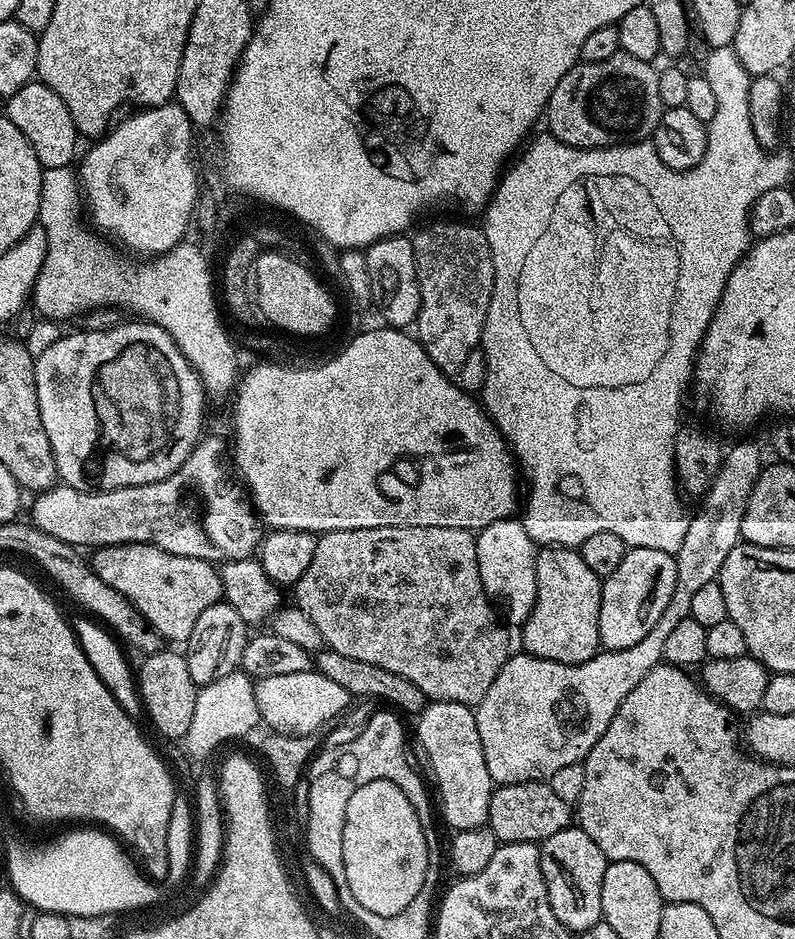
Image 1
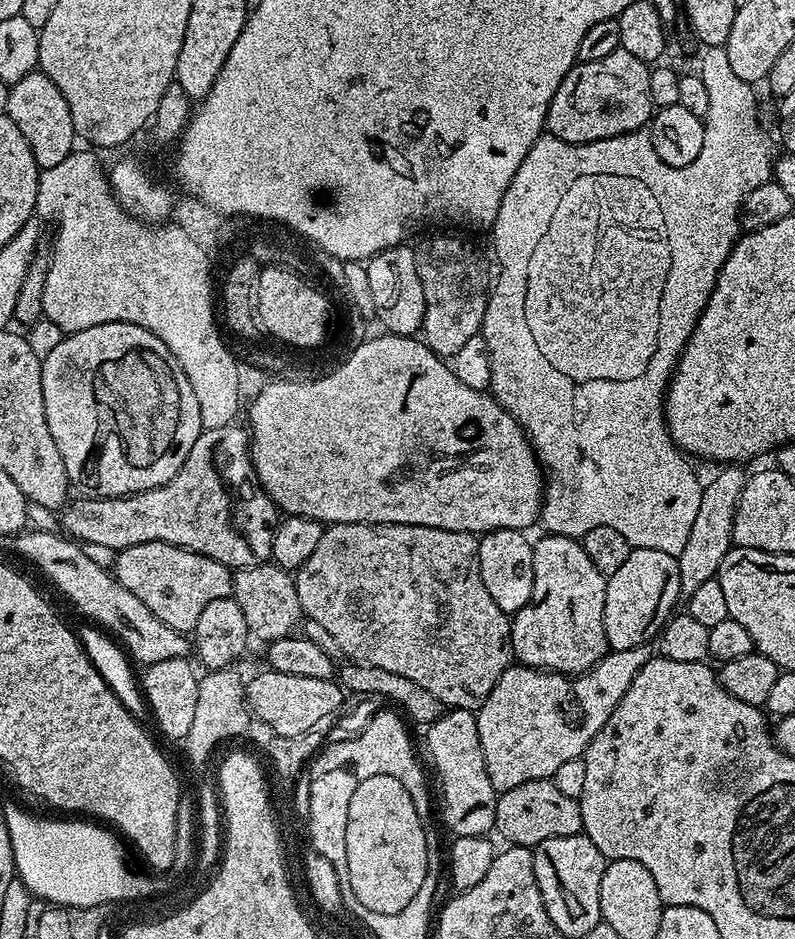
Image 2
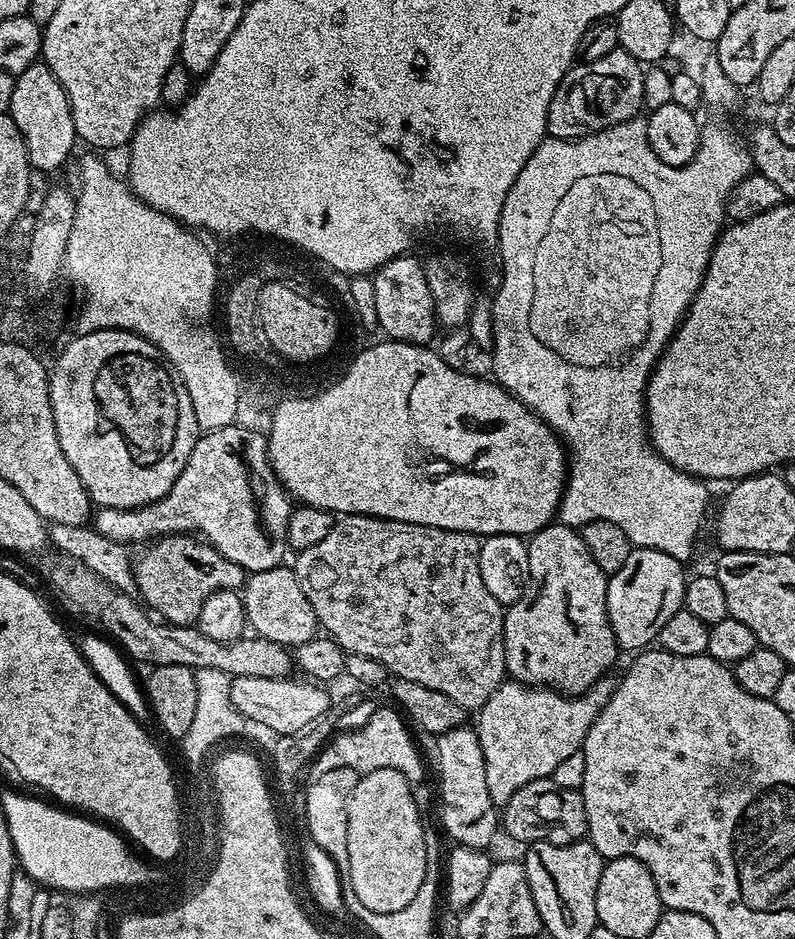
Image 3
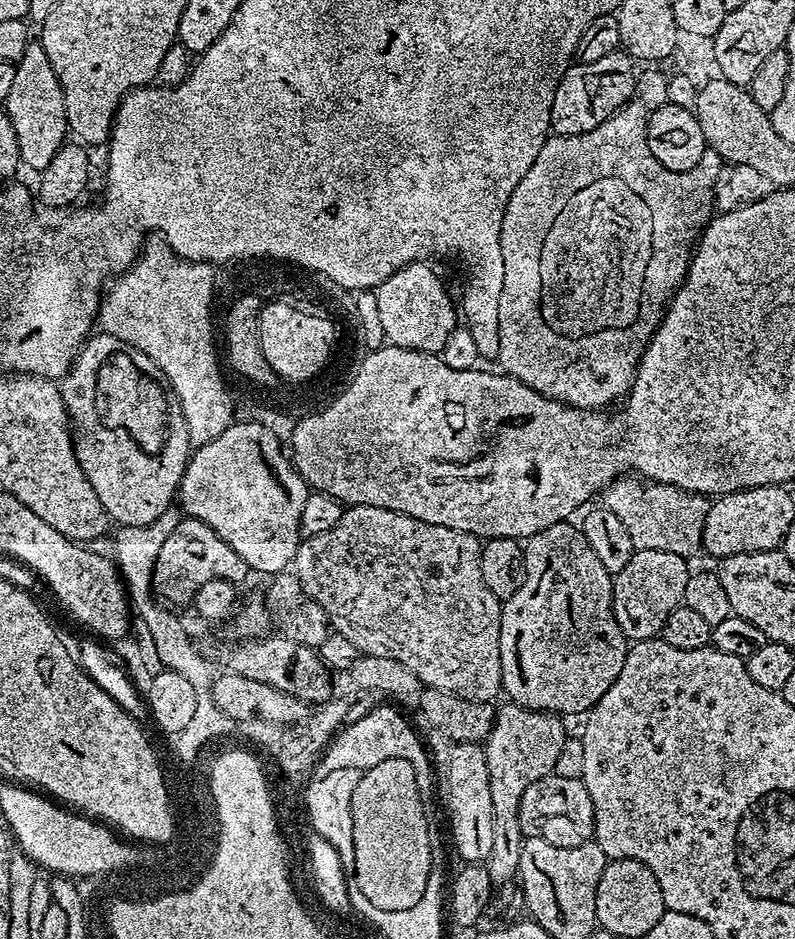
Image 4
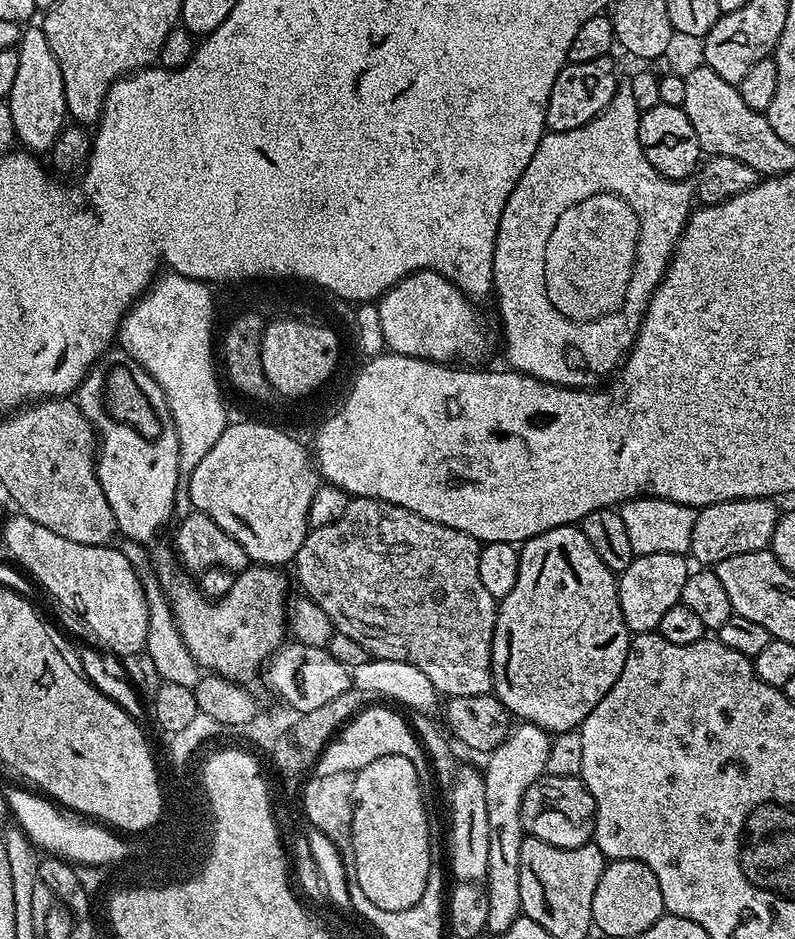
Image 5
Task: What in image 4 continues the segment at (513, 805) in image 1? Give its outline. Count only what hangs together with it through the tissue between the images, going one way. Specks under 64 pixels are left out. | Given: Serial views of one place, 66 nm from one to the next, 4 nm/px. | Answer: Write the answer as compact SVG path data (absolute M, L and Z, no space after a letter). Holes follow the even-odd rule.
M544 776L534 786L526 786L518 810L518 822L525 838L543 838L559 848L573 848L589 843L596 830L594 802L586 790L583 779Z

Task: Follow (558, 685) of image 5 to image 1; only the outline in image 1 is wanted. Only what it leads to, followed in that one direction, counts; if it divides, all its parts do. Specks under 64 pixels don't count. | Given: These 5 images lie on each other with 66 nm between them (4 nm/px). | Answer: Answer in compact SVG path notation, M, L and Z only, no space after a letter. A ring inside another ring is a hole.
M544 546L536 553L536 597L534 610L522 626L523 651L529 656L554 662L581 664L601 651L598 610L602 602L602 580L586 566L575 548Z

